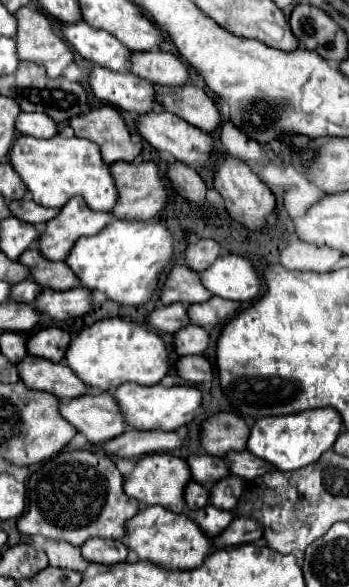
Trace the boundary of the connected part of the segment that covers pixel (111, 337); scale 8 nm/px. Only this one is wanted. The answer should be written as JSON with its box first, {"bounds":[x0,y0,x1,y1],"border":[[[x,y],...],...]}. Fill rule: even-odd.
{"bounds":[65,318,171,390],"border":[[[105,318],[89,328],[83,328],[77,338],[71,340],[65,354],[65,362],[73,372],[91,388],[107,390],[125,382],[159,384],[171,372],[171,360],[165,342],[151,328],[125,318]]]}

